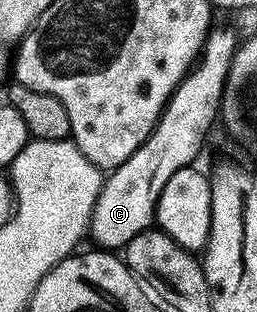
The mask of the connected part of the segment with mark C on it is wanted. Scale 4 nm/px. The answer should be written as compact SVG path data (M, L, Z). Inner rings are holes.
M211 27L201 54L194 61L190 73L168 98L150 137L139 146L136 154L132 154L132 158L125 160L103 179L88 233L89 239L94 239L99 249L125 249L136 234L147 231L155 223L158 199L160 194L164 194L164 186L168 186L176 170L184 170L195 163L194 159L206 144L210 127L219 119L222 91L239 43L240 36L232 29Z

